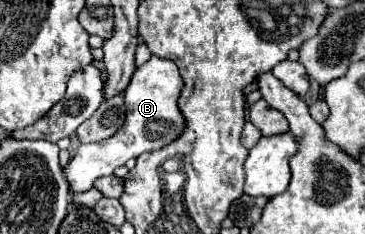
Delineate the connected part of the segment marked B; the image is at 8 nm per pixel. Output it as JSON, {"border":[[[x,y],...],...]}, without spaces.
{"border":[[[150,57],[140,69],[136,69],[130,85],[124,91],[126,99],[126,121],[122,129],[110,139],[104,139],[100,143],[80,145],[76,155],[62,165],[62,175],[66,177],[72,193],[84,193],[94,187],[94,181],[102,175],[112,175],[112,171],[120,165],[126,165],[128,159],[136,159],[142,153],[162,149],[166,143],[172,143],[174,139],[184,133],[186,119],[182,117],[182,111],[178,109],[178,97],[182,93],[182,77],[178,73],[178,67],[170,59],[158,59]]]}

